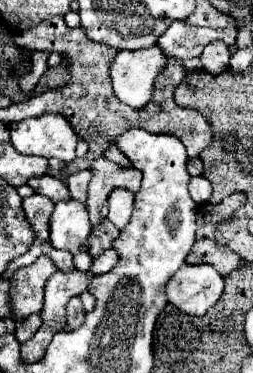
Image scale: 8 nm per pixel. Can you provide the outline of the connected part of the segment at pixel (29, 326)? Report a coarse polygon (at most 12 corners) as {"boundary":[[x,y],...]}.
{"boundary":[[40,313],[16,323],[16,339],[26,341],[42,325]]}

